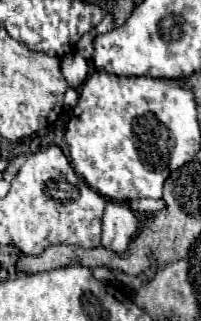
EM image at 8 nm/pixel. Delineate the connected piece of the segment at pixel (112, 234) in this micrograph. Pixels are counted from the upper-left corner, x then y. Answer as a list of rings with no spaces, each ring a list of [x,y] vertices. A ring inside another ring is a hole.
[[[108,202],[102,218],[102,248],[112,252],[126,252],[132,238],[138,234],[140,222],[136,212],[128,204]]]

